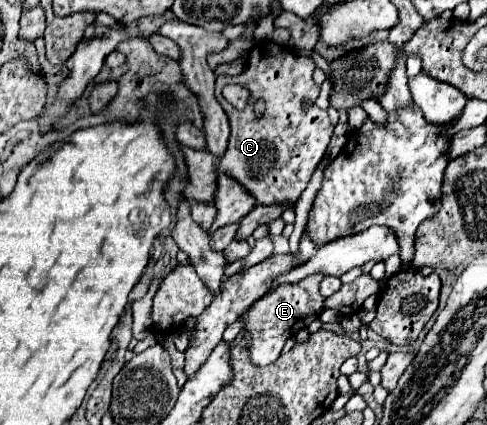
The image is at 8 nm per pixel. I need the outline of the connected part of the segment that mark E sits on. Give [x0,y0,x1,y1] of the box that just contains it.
[243,275,325,367]

